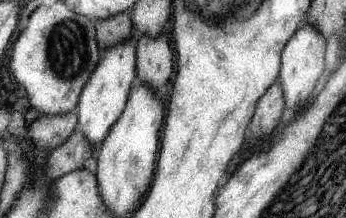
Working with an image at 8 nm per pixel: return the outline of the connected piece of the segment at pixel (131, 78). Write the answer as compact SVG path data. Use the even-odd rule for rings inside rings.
M134 28L135 34L132 38L119 42L116 46L107 48L104 51L104 56L100 57L99 63L94 71L92 71L91 78L88 79L86 86L79 96L78 106L76 108L77 128L78 132L82 133L92 144L93 148L102 144L104 138L109 133L111 126L120 118L124 107L127 106L128 95L131 94L131 88L138 80L137 56L135 44L137 41L137 32Z

